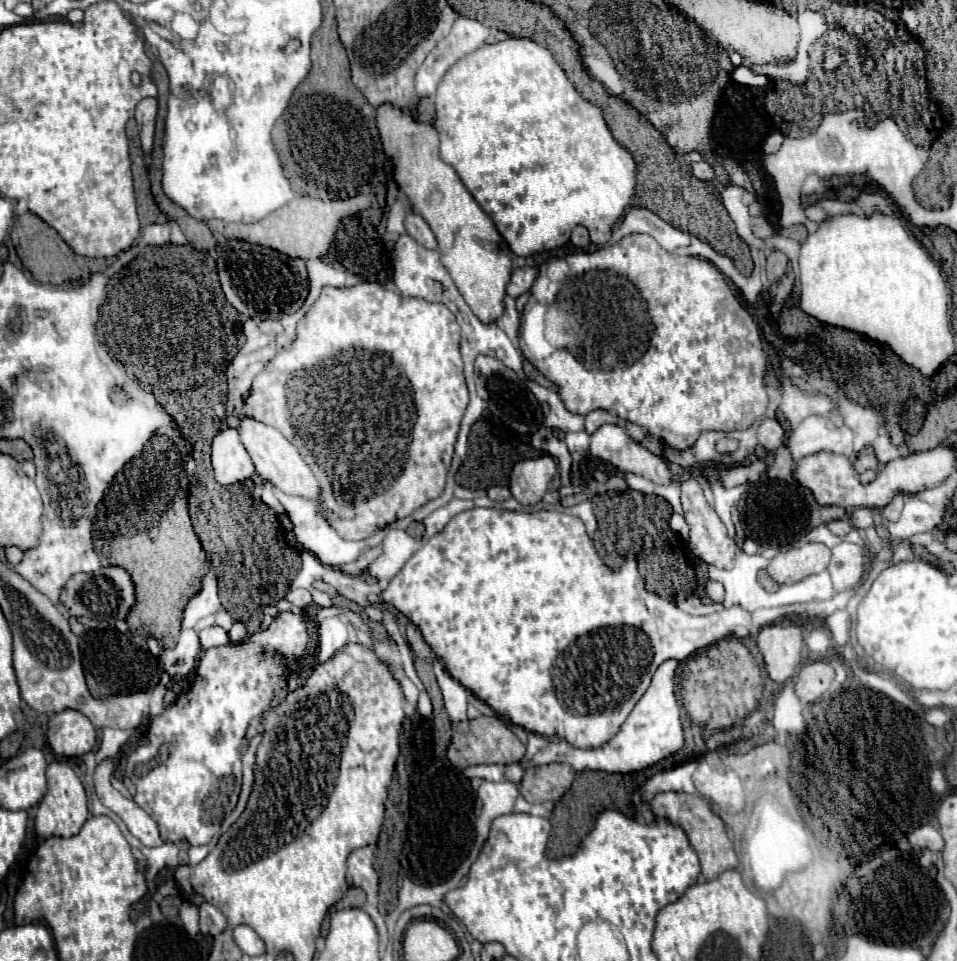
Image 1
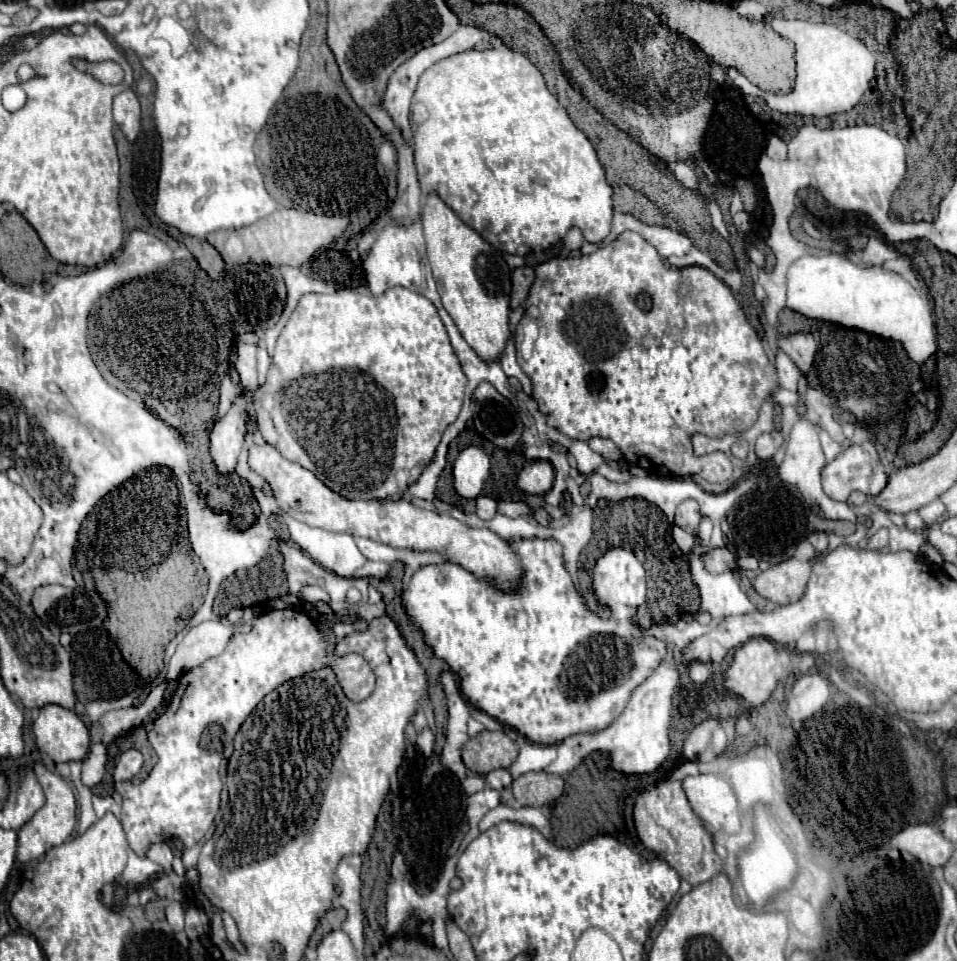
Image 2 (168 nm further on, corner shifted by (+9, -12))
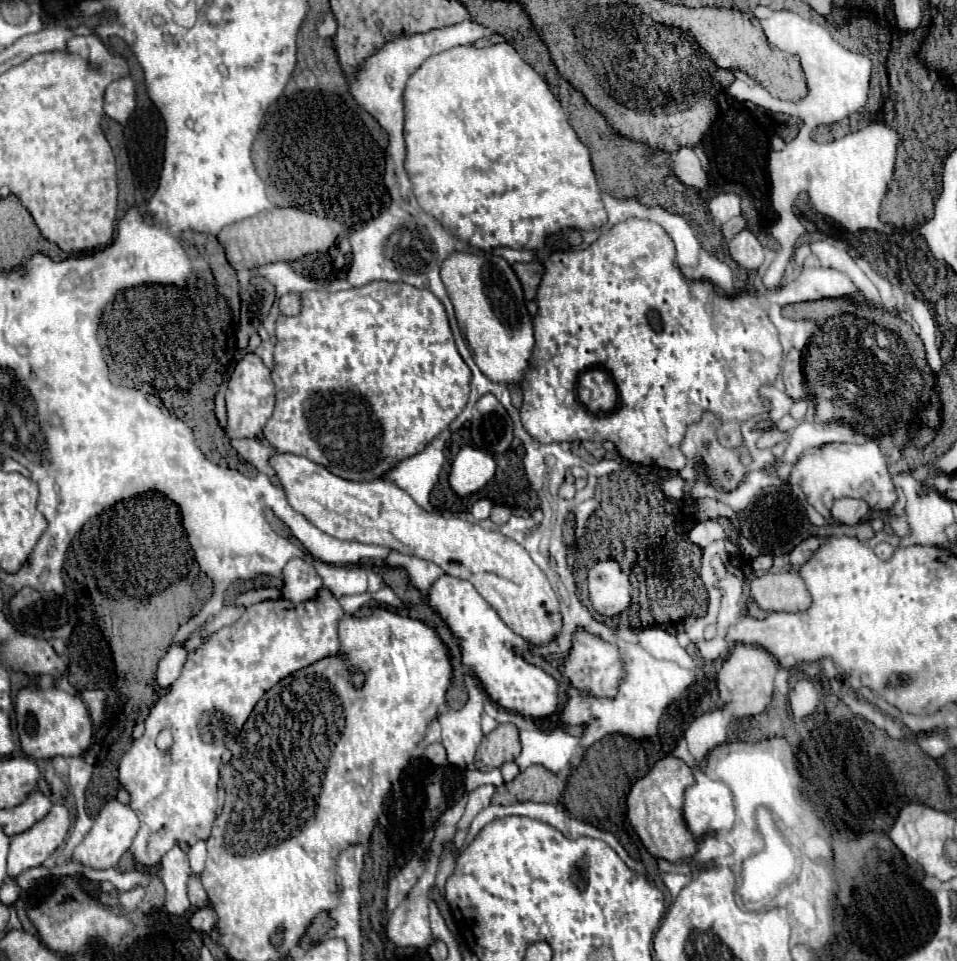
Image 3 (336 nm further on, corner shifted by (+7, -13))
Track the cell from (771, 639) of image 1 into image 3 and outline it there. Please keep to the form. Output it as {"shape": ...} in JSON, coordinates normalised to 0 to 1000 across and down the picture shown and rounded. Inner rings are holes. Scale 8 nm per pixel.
{"shape":[[[768,670],[766,678],[755,689],[755,693],[749,701],[751,724],[753,724],[758,737],[764,741],[766,747],[774,749],[774,747],[791,745],[801,737],[801,733],[806,730],[806,722],[808,722],[810,699],[812,699],[812,689],[799,674]]]}

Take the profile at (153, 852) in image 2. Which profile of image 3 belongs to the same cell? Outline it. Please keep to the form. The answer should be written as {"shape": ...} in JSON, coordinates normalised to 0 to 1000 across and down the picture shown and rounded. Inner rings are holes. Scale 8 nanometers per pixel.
{"shape":[[[183,880],[168,893],[168,905],[166,912],[175,924],[175,937],[172,945],[179,951],[193,951],[197,947],[197,934],[195,934],[195,918],[200,914],[200,901],[195,895],[195,889]]]}

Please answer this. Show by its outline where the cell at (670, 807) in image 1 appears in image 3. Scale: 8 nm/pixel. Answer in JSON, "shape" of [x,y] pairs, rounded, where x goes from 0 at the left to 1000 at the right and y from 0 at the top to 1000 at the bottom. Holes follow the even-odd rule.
{"shape":[[[695,787],[687,791],[682,799],[661,816],[655,828],[655,851],[668,868],[672,880],[684,893],[710,897],[718,895],[728,884],[728,874],[714,855],[714,826],[722,816],[726,816],[722,799],[705,787]]]}

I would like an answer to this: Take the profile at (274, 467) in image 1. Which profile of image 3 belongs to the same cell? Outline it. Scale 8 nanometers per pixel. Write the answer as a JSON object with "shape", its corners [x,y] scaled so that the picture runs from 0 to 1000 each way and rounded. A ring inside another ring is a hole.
{"shape":[[[287,472],[283,477],[283,485],[287,487],[302,524],[319,535],[323,543],[327,543],[333,552],[340,552],[340,556],[356,560],[356,562],[371,562],[377,566],[396,566],[406,568],[409,572],[438,579],[442,583],[450,583],[457,589],[463,591],[465,597],[484,601],[492,606],[498,616],[517,633],[521,643],[544,664],[555,668],[557,672],[574,672],[586,658],[586,635],[584,635],[584,622],[578,616],[572,599],[567,593],[555,583],[555,579],[534,560],[528,560],[521,554],[509,554],[501,545],[492,545],[488,541],[469,535],[469,533],[444,533],[440,531],[434,520],[421,512],[417,506],[402,497],[392,497],[383,502],[369,502],[354,497],[346,493],[340,485],[329,483],[317,475],[308,472]]]}

